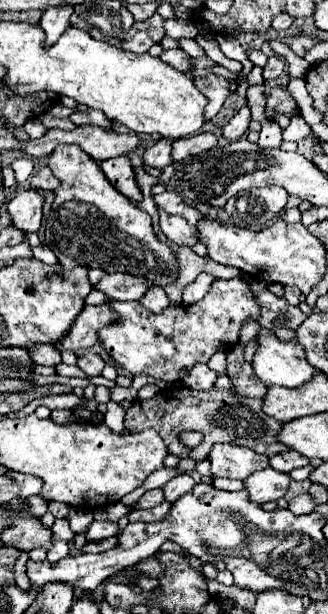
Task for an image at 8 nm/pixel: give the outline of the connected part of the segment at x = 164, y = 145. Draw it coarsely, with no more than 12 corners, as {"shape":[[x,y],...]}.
{"shape":[[161,138],[143,154],[153,168],[171,164],[171,142]]}

